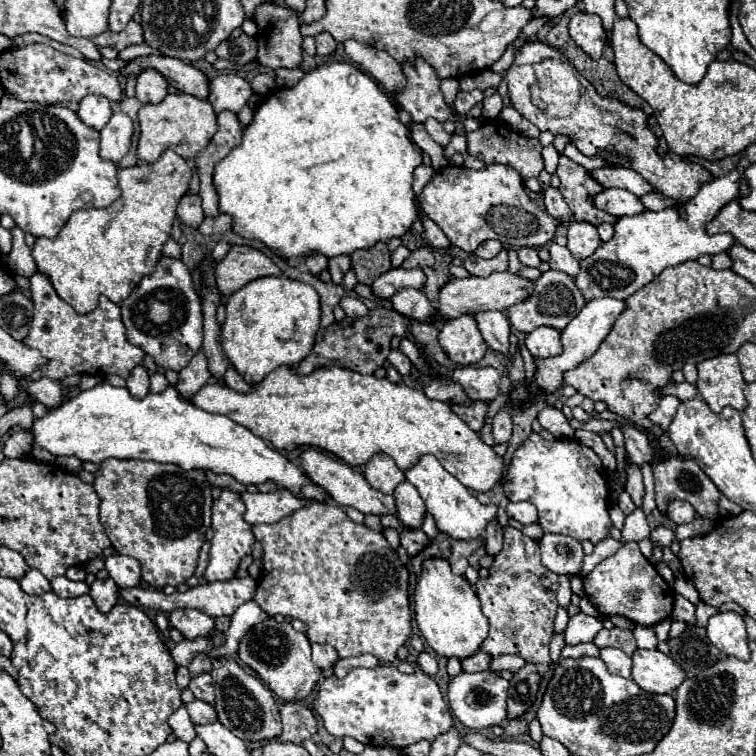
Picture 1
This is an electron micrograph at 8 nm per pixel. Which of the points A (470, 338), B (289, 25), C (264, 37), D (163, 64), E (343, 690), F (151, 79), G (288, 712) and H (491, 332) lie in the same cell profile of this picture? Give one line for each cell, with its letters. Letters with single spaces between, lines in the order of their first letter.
A
B C
D
E
F
G
H

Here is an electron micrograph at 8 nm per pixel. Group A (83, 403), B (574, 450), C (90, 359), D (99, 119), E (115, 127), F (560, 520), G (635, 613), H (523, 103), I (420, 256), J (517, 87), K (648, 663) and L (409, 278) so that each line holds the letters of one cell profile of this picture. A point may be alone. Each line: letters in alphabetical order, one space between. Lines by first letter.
A
B F
C
D
E
G
H J
I
K
L

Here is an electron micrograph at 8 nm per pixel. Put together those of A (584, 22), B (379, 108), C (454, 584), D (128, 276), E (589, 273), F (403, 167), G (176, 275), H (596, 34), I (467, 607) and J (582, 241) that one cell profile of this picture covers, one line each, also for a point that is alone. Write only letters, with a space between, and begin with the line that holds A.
A H
B F
C I
D
E
G
J

